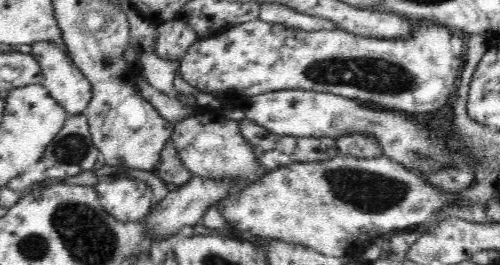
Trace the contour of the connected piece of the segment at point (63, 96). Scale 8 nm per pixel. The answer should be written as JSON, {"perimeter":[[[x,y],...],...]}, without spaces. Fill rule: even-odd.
{"perimeter":[[[38,41],[31,44],[33,59],[43,72],[42,86],[68,115],[85,111],[92,98],[90,81],[67,55],[64,44]]]}

